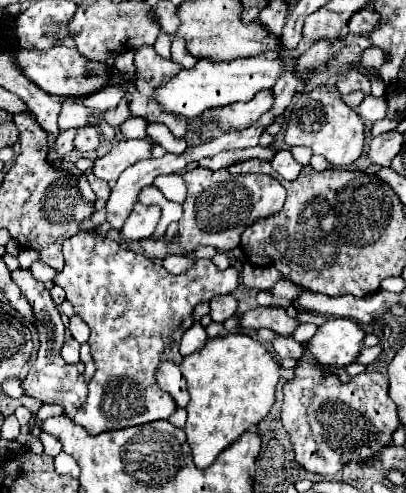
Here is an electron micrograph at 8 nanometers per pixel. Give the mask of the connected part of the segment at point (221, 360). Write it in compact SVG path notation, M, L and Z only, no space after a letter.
M227 333L207 339L203 349L183 357L179 369L187 379L189 391L185 433L195 465L203 469L269 413L275 401L275 385L281 377L281 367L257 339L245 333Z

